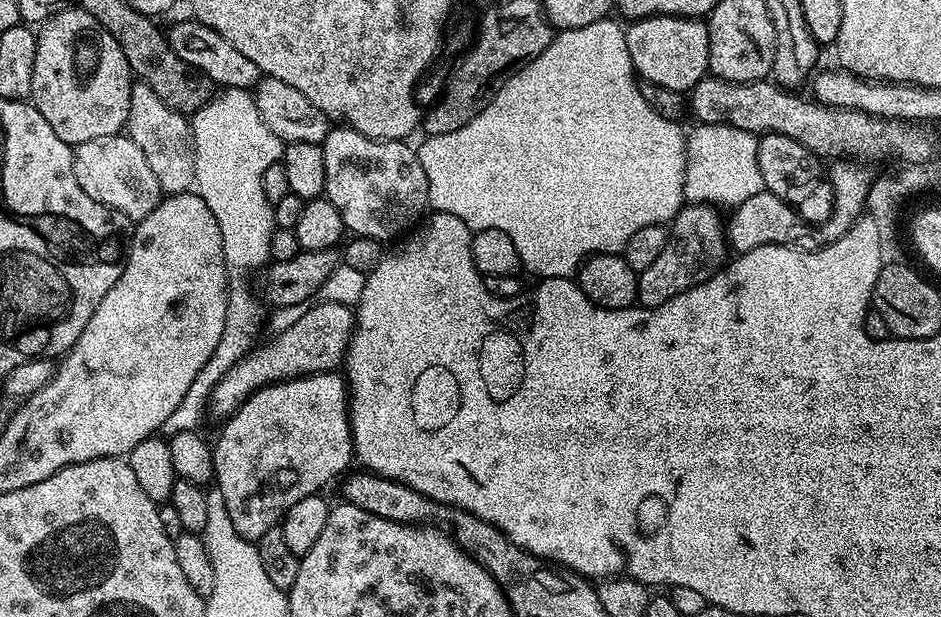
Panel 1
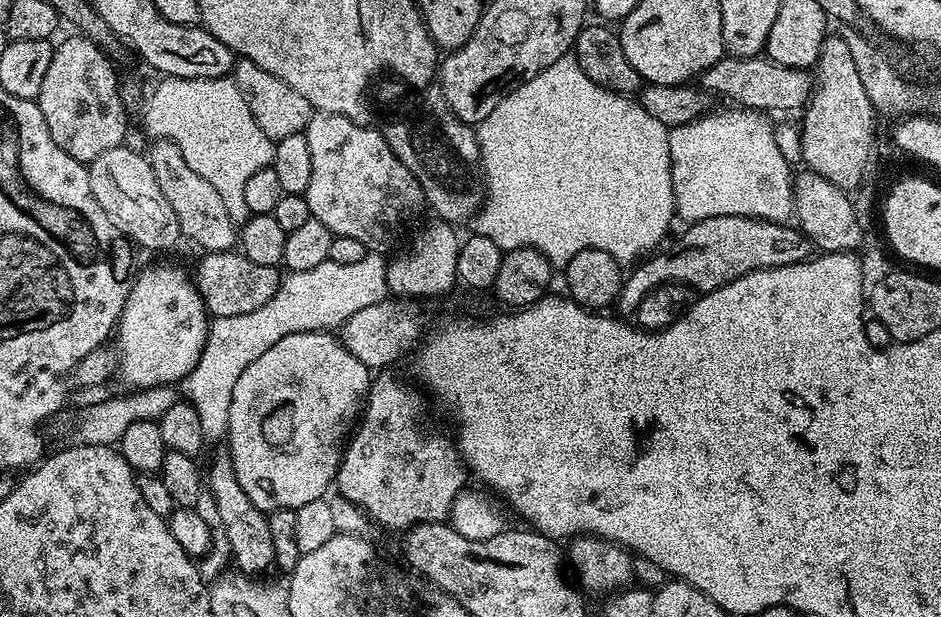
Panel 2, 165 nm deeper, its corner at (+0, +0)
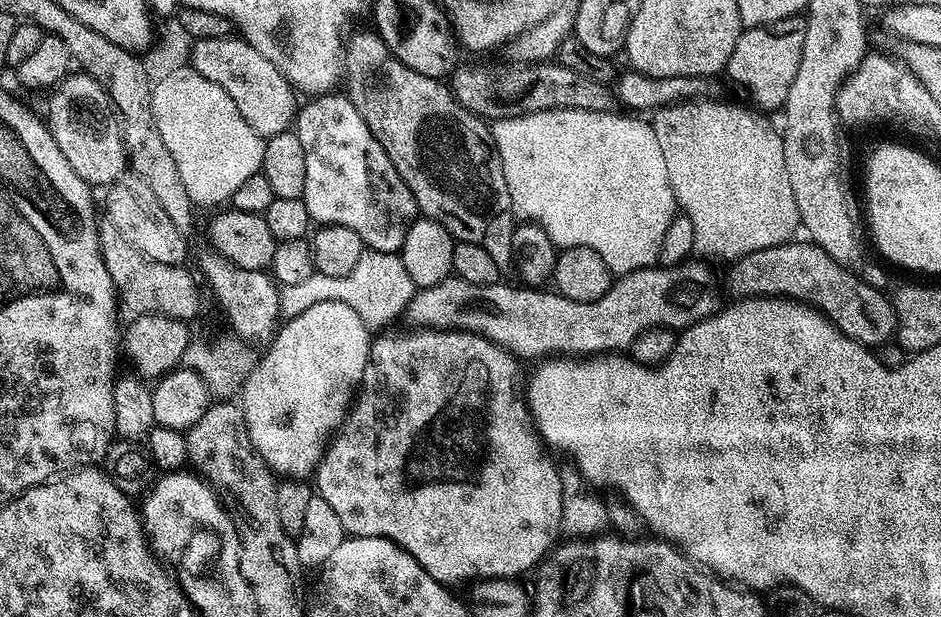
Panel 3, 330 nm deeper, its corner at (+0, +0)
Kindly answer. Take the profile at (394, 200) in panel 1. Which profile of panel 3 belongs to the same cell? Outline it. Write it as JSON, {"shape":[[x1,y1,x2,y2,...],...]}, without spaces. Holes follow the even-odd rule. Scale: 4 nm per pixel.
{"shape":[[347,95,318,96,304,103,296,113,294,131,306,153,306,190,302,199,306,202,306,210,310,210,310,218,320,226,347,226,362,238,365,249,399,253,410,226,418,218,418,209,414,194,410,194,406,182,402,182,398,170,394,170,394,162,390,162,386,150,382,150,378,138,370,134,370,126,362,122,362,114,354,110]]}

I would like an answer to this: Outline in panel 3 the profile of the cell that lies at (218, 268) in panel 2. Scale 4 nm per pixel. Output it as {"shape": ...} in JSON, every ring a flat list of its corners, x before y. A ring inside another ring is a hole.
{"shape":[[100,224,100,249,110,270,110,278,116,287,121,305,124,304,136,316,165,316,175,320,192,322,200,312,201,281,184,264,163,264,146,259,126,238,118,234,113,224]]}

